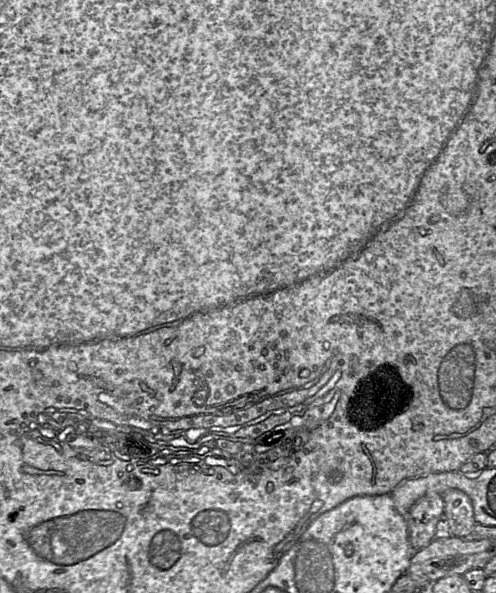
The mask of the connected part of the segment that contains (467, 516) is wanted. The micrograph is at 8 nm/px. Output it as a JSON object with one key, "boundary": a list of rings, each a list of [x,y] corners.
{"boundary":[[[449,489],[442,496],[452,536],[465,537],[477,524],[470,497],[459,489]]]}

